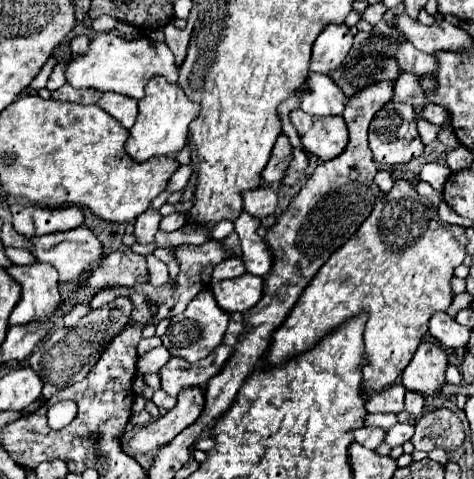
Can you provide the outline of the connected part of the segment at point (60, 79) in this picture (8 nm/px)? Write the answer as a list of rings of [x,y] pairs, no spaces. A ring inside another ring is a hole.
[[[59,62],[59,64],[55,64],[55,68],[53,68],[51,76],[49,76],[47,88],[49,88],[51,92],[55,92],[55,90],[61,88],[63,84],[65,84],[65,62]]]

